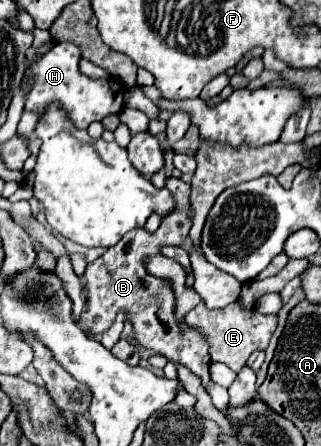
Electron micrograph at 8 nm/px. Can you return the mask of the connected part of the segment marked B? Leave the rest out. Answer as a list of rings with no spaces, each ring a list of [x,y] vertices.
[[[169,176],[165,188],[171,192],[177,208],[173,208],[169,216],[161,218],[161,226],[155,232],[149,232],[145,228],[133,228],[115,246],[107,248],[103,256],[87,264],[83,272],[87,300],[81,312],[81,326],[83,330],[101,336],[105,330],[111,328],[117,314],[123,312],[125,320],[129,320],[133,326],[133,342],[137,346],[159,352],[173,362],[185,364],[191,372],[195,372],[203,380],[203,386],[207,386],[207,382],[211,380],[209,376],[211,356],[209,356],[207,336],[199,328],[191,328],[189,324],[185,324],[185,320],[177,320],[175,306],[173,306],[173,298],[175,298],[173,284],[169,280],[155,278],[145,270],[145,260],[149,256],[161,256],[163,246],[181,246],[191,230],[189,184]]]

